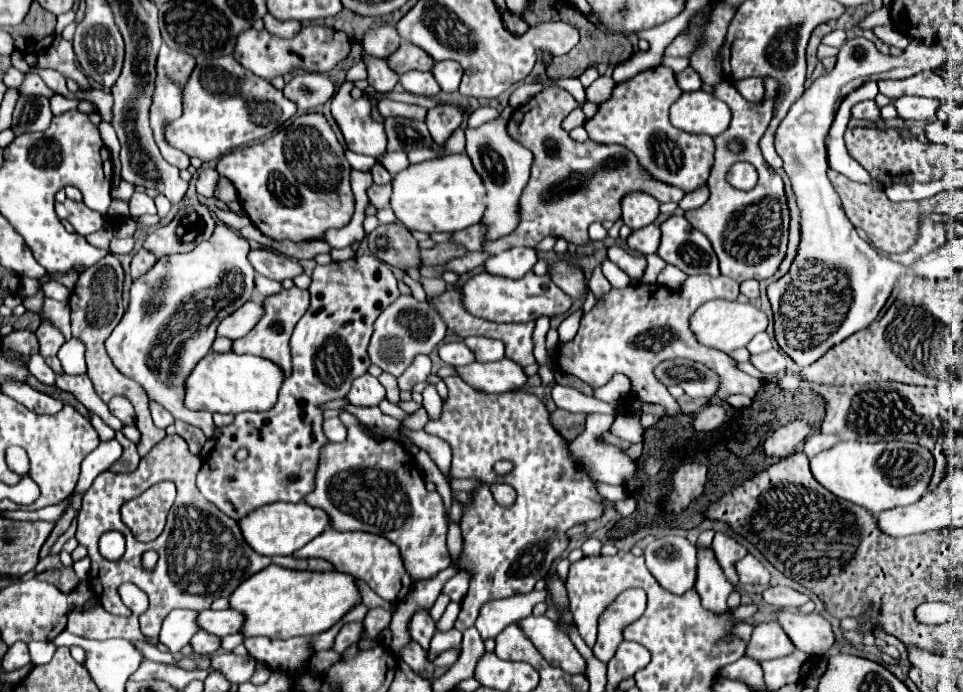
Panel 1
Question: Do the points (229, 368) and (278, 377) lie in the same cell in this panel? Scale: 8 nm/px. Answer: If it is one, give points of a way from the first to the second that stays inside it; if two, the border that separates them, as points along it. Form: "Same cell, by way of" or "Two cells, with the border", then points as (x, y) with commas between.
Same cell, by way of (242, 374)

